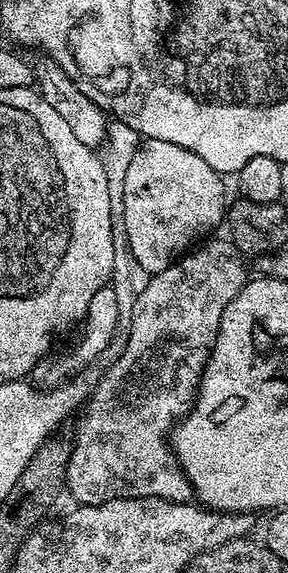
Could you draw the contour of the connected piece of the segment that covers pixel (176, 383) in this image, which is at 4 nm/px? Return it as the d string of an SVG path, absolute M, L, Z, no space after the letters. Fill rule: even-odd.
M229 238L212 239L205 239L199 246L185 252L166 270L151 273L146 290L138 294L134 318L130 322L130 342L126 342L126 350L122 350L118 362L107 368L83 405L80 421L76 424L76 436L71 437L72 453L64 483L67 495L72 495L77 505L111 500L169 500L175 504L187 504L193 499L193 486L184 479L184 470L172 453L169 436L196 401L200 379L212 353L226 306L238 298L250 279L244 265L246 256L238 246Z

